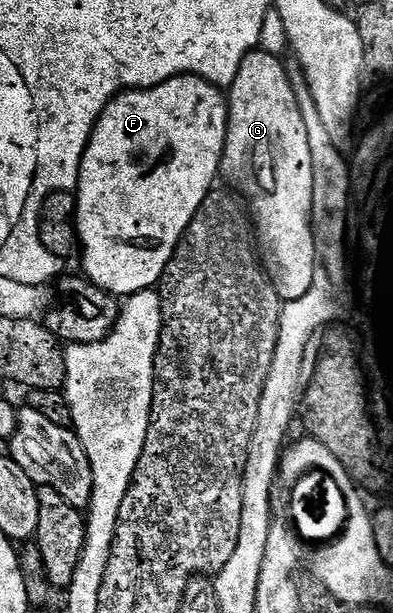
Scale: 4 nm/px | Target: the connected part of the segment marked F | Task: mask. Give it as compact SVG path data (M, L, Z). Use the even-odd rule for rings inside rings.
M178 74L175 78L161 82L159 86L149 86L147 90L126 90L116 95L102 109L102 115L98 118L98 123L94 125L93 132L90 133L90 139L82 157L76 191L76 225L80 254L82 250L83 271L81 270L81 273L95 286L105 290L107 294L129 296L157 287L158 283L162 281L162 273L168 260L174 255L178 241L182 239L183 232L188 228L188 224L200 208L200 204L205 200L207 194L211 193L212 187L215 185L215 183L213 184L214 177L216 179L219 177L222 153L226 143L226 125L229 119L230 107L227 95L219 87L195 74Z

